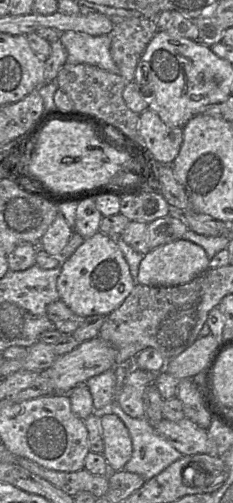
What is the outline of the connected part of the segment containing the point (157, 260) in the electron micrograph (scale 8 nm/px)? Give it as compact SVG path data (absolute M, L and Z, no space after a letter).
M181 238L143 255L136 283L162 287L186 284L209 269L209 262L201 246Z

